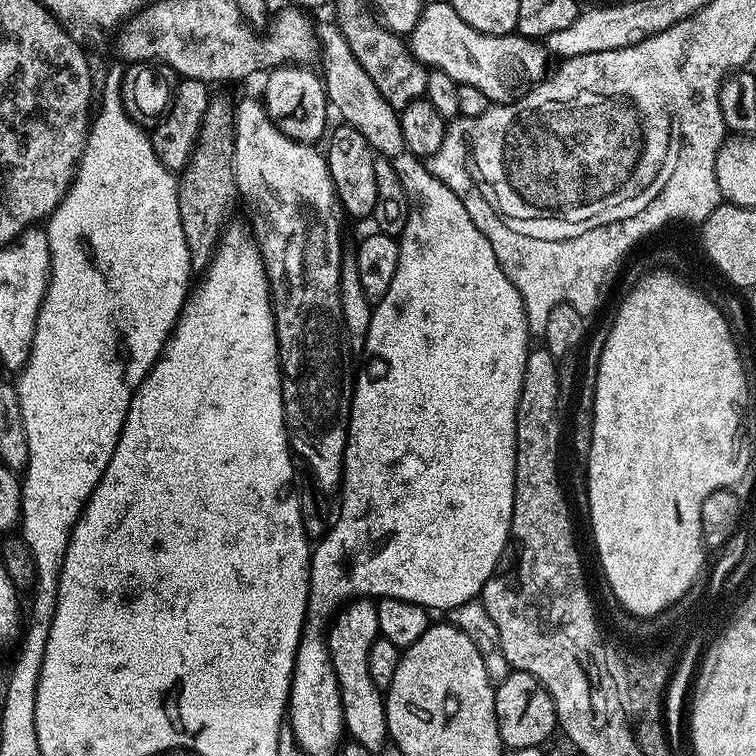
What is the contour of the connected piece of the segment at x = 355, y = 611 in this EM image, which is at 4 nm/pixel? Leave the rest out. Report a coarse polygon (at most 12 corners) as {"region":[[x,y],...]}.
{"region":[[357,598],[327,629],[344,725],[361,748],[388,736],[371,676],[375,603]]}

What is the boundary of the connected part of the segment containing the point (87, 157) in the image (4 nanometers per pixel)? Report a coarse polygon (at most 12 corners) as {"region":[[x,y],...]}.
{"region":[[119,71],[28,360],[22,539],[72,527],[190,295],[178,180]]}

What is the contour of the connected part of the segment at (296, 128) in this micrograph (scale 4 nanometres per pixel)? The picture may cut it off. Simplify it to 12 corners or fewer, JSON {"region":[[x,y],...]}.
{"region":[[306,66],[267,73],[262,103],[279,132],[315,145],[329,127],[323,79]]}

